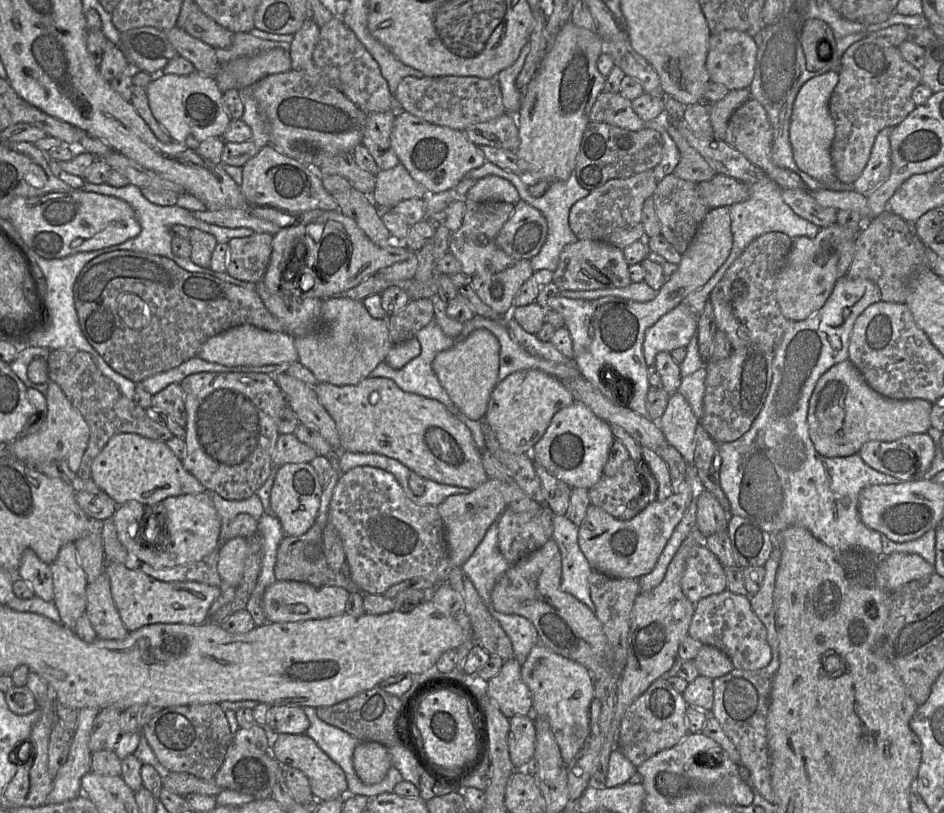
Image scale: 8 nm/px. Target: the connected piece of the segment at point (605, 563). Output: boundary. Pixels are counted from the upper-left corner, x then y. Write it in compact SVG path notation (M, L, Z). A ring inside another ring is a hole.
M688 464L685 479L677 492L664 501L655 500L649 503L630 520L616 519L591 503L578 531L579 547L591 568L605 575L623 579L638 579L650 573L687 511L700 482L695 465Z

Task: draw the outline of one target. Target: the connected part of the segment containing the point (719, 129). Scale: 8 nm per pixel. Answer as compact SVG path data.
M742 88L730 90L720 101L706 103L709 107L710 121L715 139L724 140L731 115L750 98L750 89Z

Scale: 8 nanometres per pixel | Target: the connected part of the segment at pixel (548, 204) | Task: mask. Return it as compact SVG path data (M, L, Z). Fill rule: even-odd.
M487 160L483 163L482 166L468 171L464 177L469 177L474 181L477 181L489 175L499 176L510 181L510 183L512 183L516 187L520 199L537 208L544 215L548 225L547 238L538 254L530 259L530 263L534 272L540 269L547 269L554 272L558 266L559 256L562 249L567 244L574 243L578 240L569 227L570 208L575 202L589 195L590 191L580 186L577 181L575 172L573 171L568 179L552 182L550 187L542 196L533 197L529 193L529 185L526 176L517 175L513 172L504 170Z

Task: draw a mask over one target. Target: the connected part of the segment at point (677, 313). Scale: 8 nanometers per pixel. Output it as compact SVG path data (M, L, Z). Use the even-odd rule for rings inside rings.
M684 301L664 314L647 329L643 341L643 354L648 367L654 365L659 352L671 352L687 347L697 333L698 317Z

